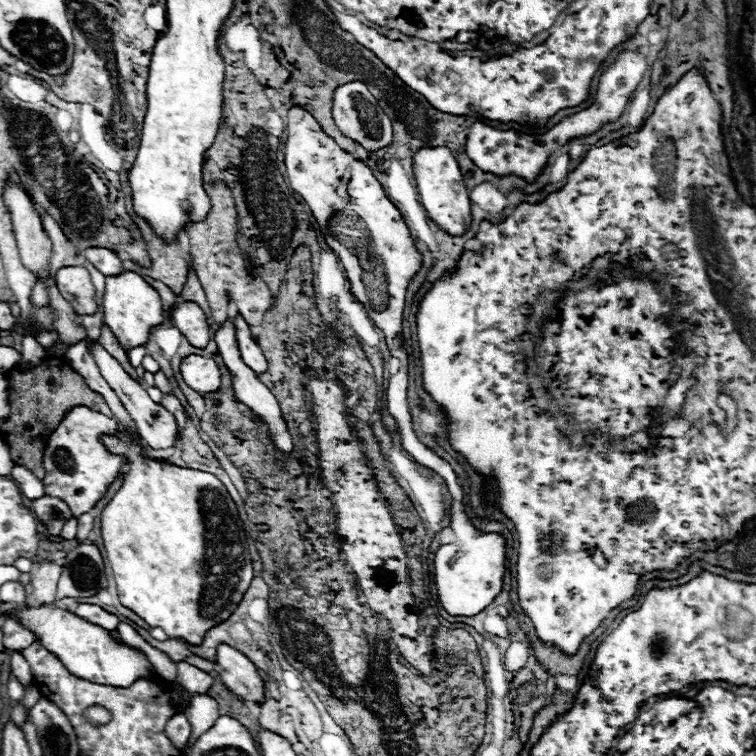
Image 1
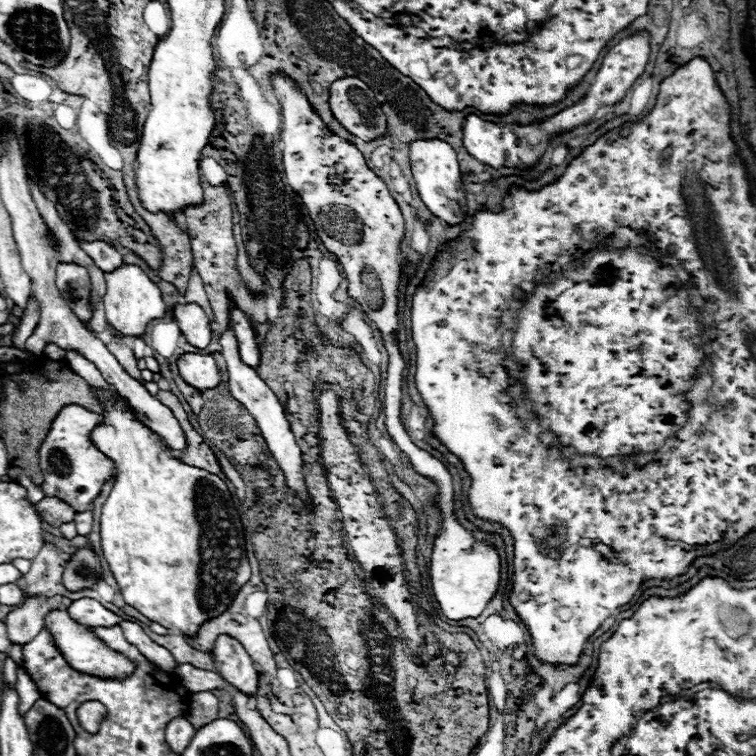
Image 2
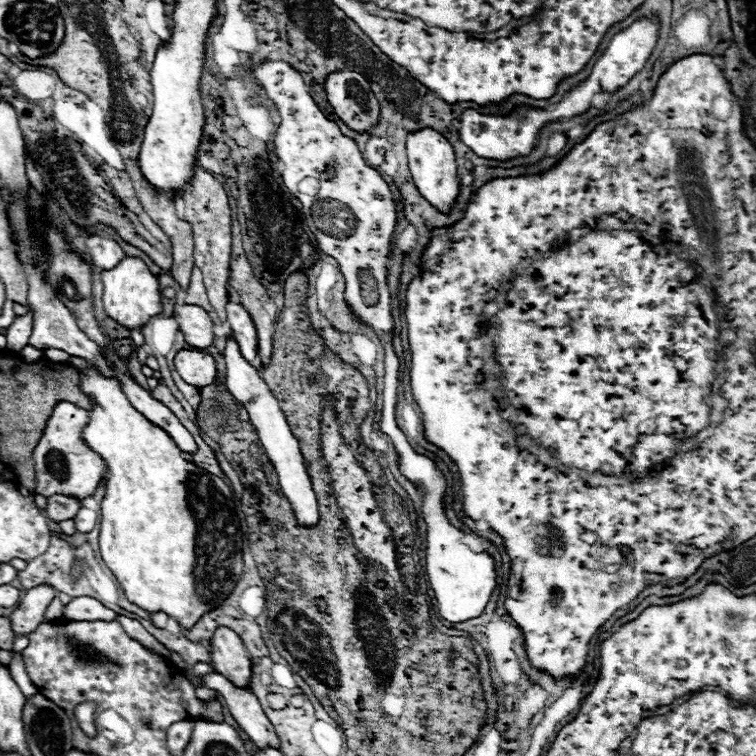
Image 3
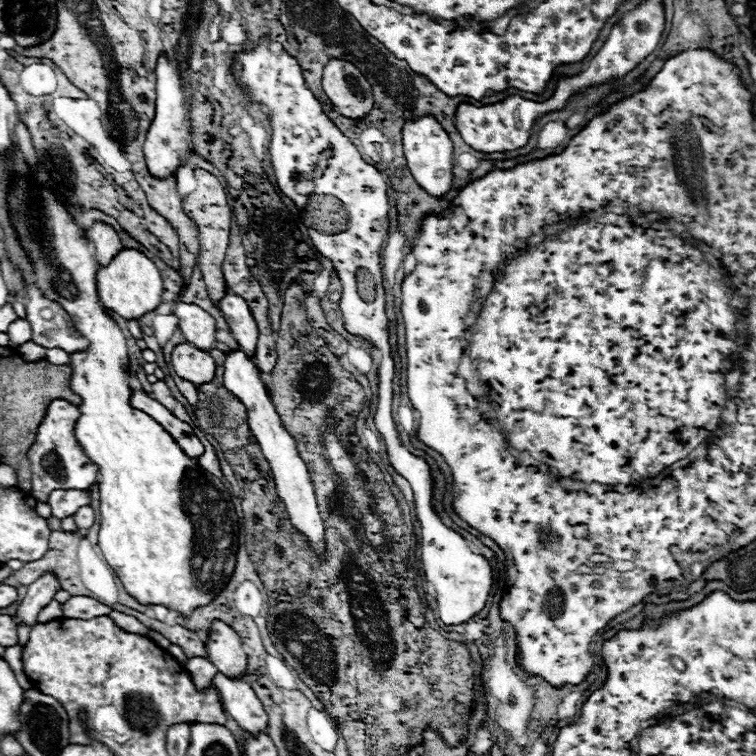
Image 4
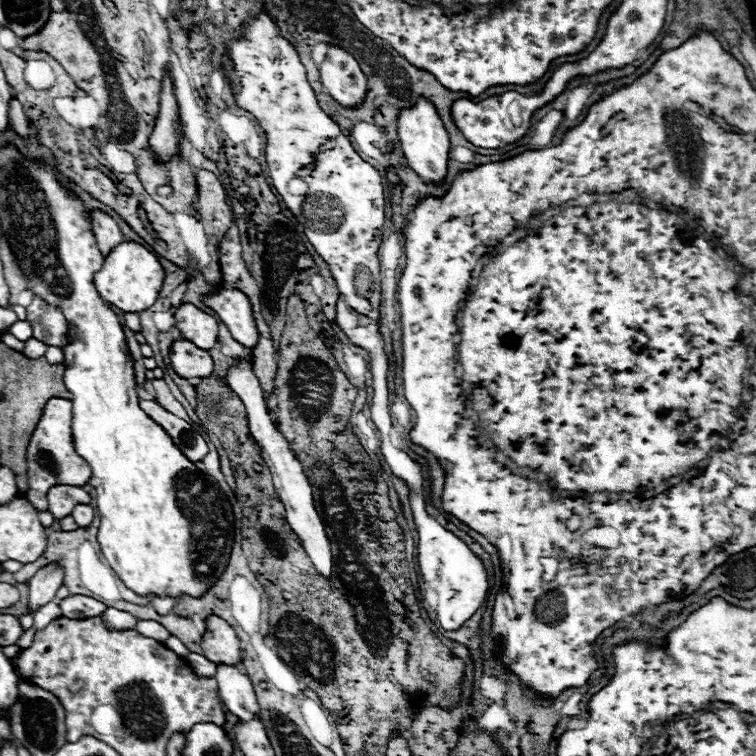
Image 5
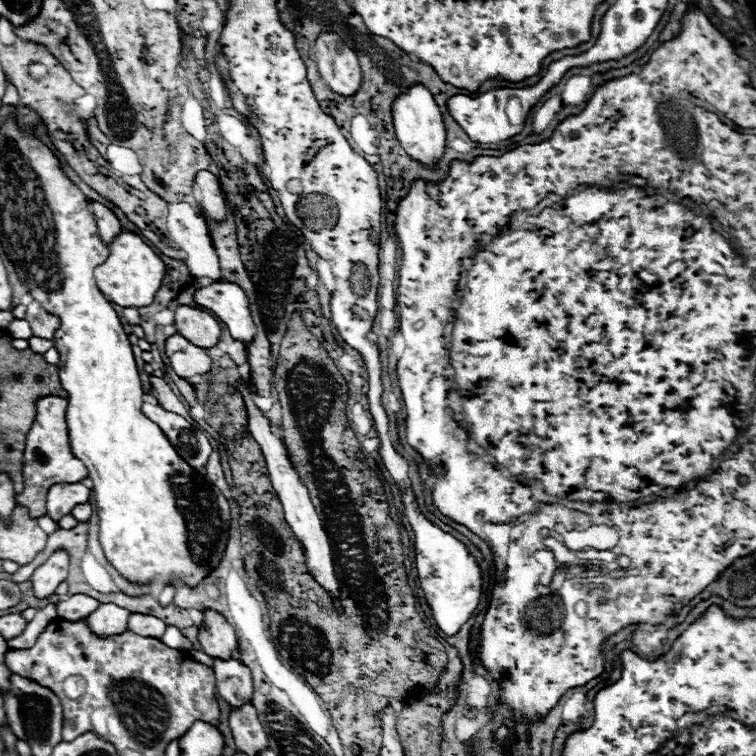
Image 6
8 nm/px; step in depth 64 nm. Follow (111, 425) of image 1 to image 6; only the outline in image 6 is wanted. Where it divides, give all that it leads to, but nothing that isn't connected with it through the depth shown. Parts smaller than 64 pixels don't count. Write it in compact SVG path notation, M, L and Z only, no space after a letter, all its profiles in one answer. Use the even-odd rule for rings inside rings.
M46 396L40 398L36 404L36 420L26 436L26 448L24 448L24 492L16 496L18 504L24 504L30 510L32 518L46 514L46 492L52 484L60 482L82 482L88 476L88 468L78 460L70 450L70 438L68 438L68 424L66 424L66 410L68 400L60 396Z

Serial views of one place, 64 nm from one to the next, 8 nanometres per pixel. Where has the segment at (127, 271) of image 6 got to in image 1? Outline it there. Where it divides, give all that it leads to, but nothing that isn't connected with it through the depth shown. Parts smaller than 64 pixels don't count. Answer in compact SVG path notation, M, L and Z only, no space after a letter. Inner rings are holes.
M122 272L122 276L106 276L102 310L104 310L104 326L110 328L110 332L116 336L118 344L126 352L130 352L136 346L146 346L150 338L150 328L166 322L158 292L134 272Z

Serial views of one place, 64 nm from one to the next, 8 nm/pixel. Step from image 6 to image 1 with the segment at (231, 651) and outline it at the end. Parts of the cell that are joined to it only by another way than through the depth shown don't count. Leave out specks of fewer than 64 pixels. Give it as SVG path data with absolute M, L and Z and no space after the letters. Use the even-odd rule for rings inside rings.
M220 644L216 664L220 666L222 684L238 696L240 702L264 702L264 682L258 668L236 648Z

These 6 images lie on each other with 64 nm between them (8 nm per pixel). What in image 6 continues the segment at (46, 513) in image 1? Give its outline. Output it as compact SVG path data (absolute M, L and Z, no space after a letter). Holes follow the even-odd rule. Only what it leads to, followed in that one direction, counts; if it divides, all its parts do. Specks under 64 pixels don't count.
M78 482L78 484L54 484L48 490L48 516L58 522L62 516L70 514L70 510L76 504L90 502L90 490Z

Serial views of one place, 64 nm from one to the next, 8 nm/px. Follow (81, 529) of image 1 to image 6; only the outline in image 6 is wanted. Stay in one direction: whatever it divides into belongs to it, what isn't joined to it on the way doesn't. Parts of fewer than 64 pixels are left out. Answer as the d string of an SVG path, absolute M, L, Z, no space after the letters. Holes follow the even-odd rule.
M78 504L78 506L72 508L70 514L72 514L78 522L88 522L90 516L92 516L92 506L90 506L90 504Z

